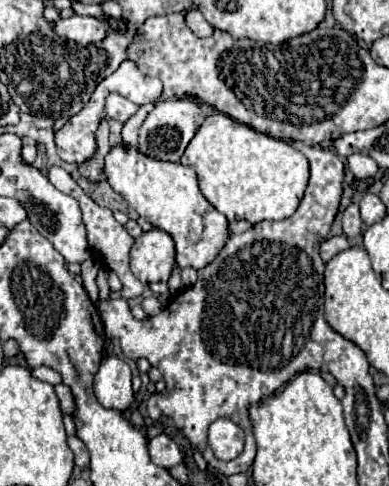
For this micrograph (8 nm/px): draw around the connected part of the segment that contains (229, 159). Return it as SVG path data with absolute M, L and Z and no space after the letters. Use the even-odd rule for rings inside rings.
M214 112L204 118L202 126L198 128L198 134L190 140L182 160L182 164L188 164L198 174L198 184L204 194L204 198L222 212L230 222L234 220L248 220L250 224L262 222L262 220L284 220L290 218L308 184L308 160L302 152L294 150L294 146L286 140L276 140L272 136L260 134L252 130L250 126L244 126L240 122L234 122L230 116L222 112Z

